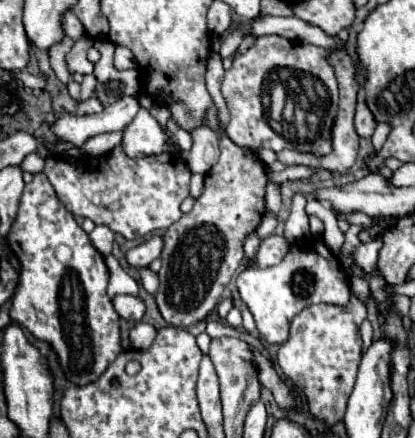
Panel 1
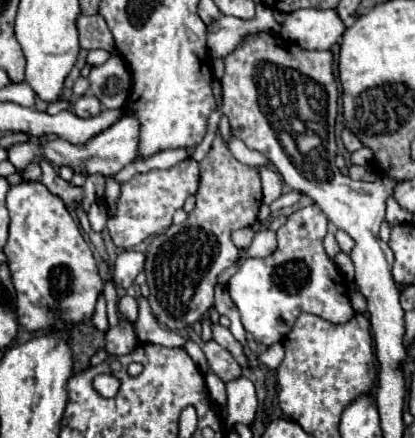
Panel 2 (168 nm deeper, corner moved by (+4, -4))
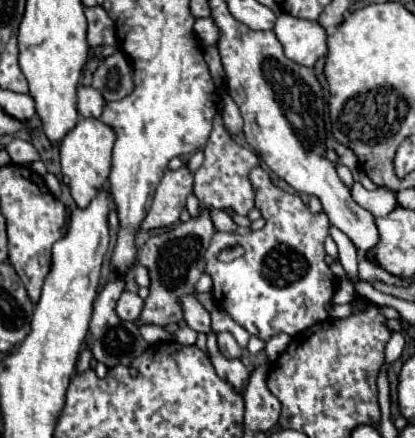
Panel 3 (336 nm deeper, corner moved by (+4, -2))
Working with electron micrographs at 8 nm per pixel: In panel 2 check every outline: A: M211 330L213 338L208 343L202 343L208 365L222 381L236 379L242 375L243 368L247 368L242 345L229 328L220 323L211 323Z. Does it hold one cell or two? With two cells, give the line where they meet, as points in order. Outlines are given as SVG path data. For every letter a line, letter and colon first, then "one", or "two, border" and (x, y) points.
A: two, border (213, 337), (233, 356), (242, 368)

